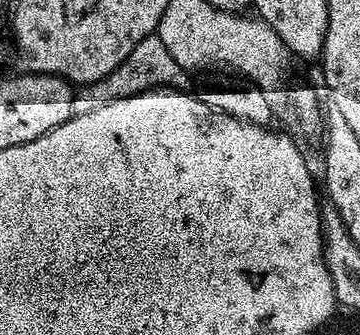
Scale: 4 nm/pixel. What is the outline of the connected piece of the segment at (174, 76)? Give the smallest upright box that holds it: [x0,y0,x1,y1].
[73,35,190,115]

